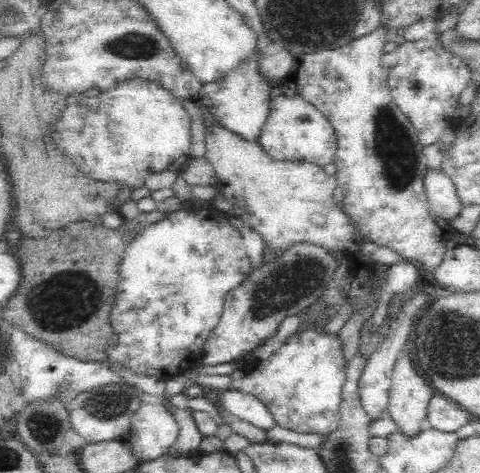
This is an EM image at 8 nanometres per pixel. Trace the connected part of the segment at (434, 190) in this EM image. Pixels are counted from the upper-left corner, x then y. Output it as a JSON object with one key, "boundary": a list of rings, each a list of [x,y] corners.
{"boundary":[[[429,169],[425,181],[425,194],[431,211],[438,219],[451,223],[462,213],[464,204],[454,181],[442,171]]]}

